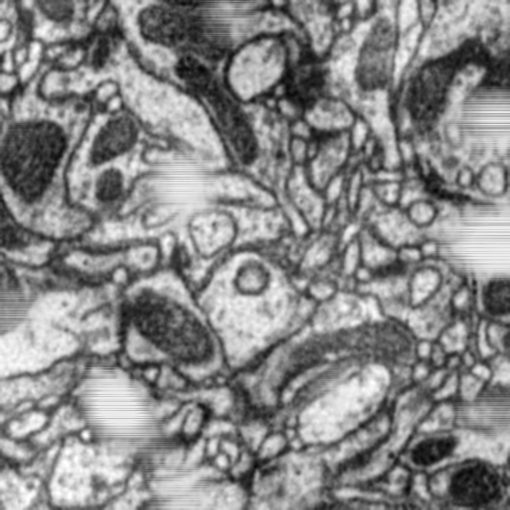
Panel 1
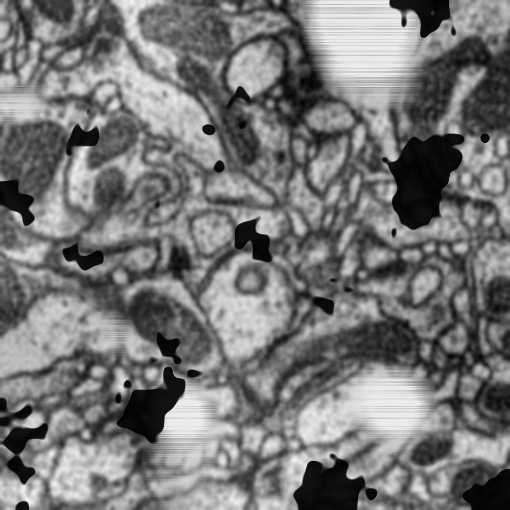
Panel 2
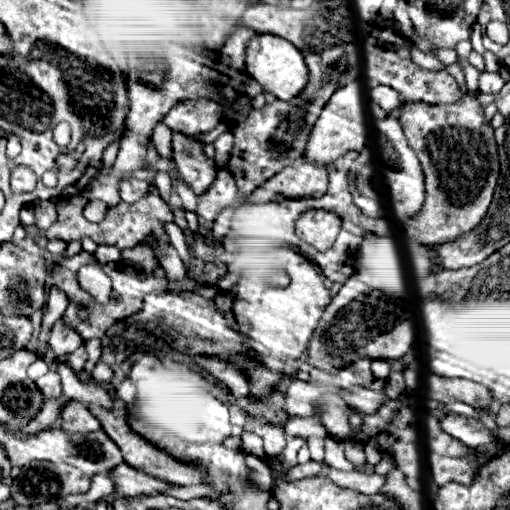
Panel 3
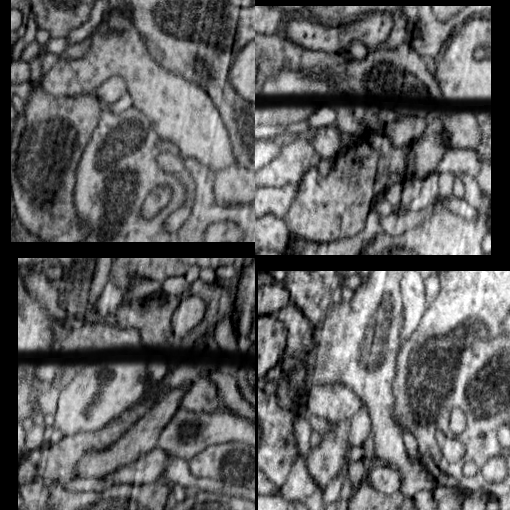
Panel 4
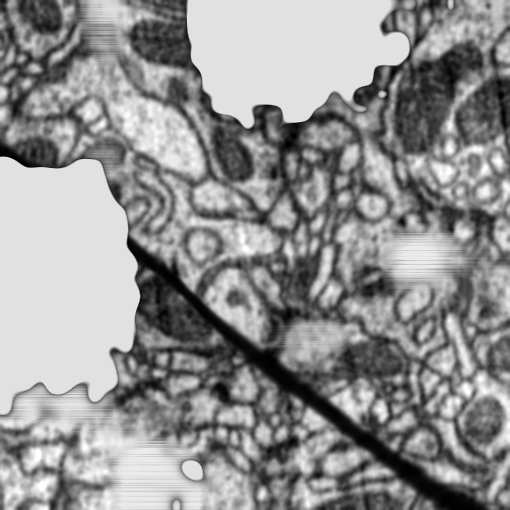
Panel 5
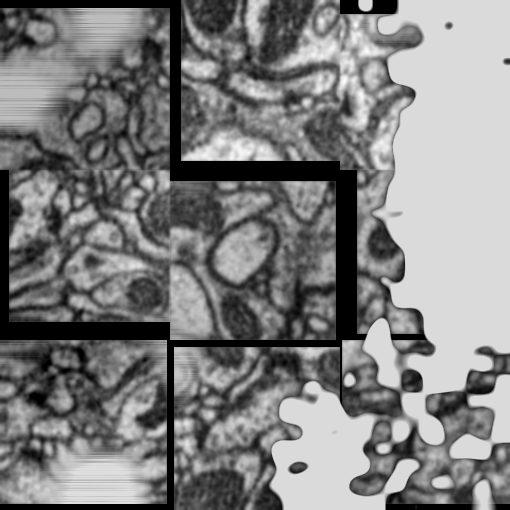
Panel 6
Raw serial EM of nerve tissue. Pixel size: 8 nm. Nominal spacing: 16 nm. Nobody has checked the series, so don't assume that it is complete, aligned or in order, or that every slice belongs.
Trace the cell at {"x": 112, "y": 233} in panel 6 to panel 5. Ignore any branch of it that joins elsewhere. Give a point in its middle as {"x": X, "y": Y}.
{"x": 424, "y": 442}

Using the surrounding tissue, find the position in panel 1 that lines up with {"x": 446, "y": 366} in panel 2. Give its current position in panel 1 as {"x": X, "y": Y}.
{"x": 446, "y": 366}

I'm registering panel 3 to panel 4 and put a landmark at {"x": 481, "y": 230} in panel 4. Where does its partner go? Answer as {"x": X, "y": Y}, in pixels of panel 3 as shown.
{"x": 279, "y": 492}

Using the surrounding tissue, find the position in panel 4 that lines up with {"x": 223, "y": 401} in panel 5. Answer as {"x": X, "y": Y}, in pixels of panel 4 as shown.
{"x": 447, "y": 148}

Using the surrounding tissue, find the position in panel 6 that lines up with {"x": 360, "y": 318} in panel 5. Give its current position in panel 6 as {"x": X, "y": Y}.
{"x": 35, "y": 134}

